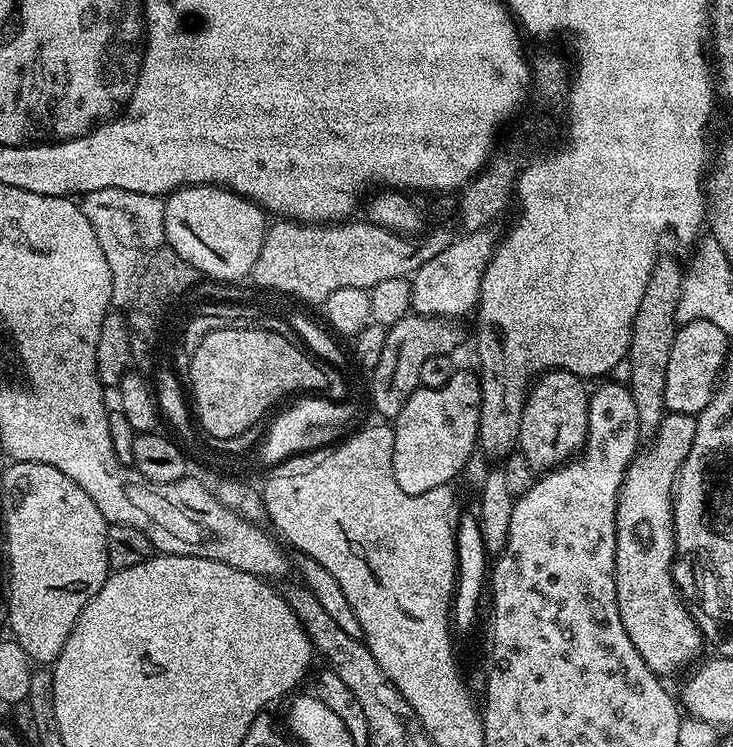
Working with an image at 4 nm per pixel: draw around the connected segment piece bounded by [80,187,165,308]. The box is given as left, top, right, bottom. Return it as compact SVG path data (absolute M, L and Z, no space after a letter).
M108 187L85 193L80 202L83 213L101 243L102 254L109 263L111 274L111 305L125 307L133 297L134 285L143 260L158 250L165 241L165 206L161 197L148 194L134 194L133 191Z

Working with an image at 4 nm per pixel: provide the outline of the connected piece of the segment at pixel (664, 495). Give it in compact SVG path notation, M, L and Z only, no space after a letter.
M668 412L664 421L660 423L660 429L656 432L656 437L647 441L646 446L641 447L628 464L618 494L618 506L616 507L616 601L618 602L618 614L622 618L622 626L626 628L626 634L630 634L630 642L634 642L634 650L638 650L638 654L642 654L646 666L650 666L650 670L661 678L669 678L668 676L674 675L675 672L682 671L681 673L683 673L689 667L687 664L699 654L700 647L705 647L706 644L704 636L700 633L700 628L696 624L696 619L688 612L676 587L676 582L672 579L672 561L676 559L676 531L672 525L672 497L676 486L676 476L680 472L682 462L686 462L686 454L690 454L690 446L694 442L695 433L696 416Z

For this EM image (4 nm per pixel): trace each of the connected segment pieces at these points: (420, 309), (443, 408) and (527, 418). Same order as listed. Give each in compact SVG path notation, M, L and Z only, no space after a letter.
M480 228L463 233L464 236L458 237L451 241L446 250L442 250L441 254L436 254L434 258L430 258L413 273L412 282L412 309L417 315L435 316L437 318L460 318L460 316L468 311L468 313L479 303L482 274L485 273L486 266L493 256L498 243L498 236L492 232L493 229Z
M457 370L441 388L419 387L413 392L412 397L402 406L402 410L394 418L394 482L406 494L426 494L426 490L434 490L443 484L452 484L455 476L468 464L472 456L472 448L477 447L476 431L480 417L480 381L464 370Z
M549 369L541 373L524 400L519 419L517 449L525 456L533 471L551 470L573 459L584 446L589 424L589 389L583 377Z

